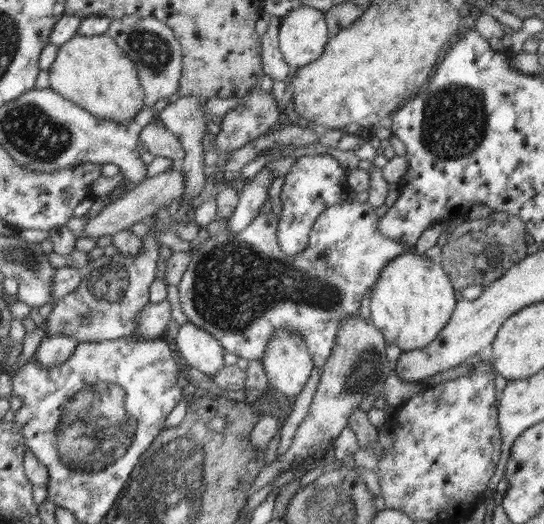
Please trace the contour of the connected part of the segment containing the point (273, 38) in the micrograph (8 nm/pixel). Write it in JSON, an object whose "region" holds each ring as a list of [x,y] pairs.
{"region":[[[273,16],[267,26],[266,34],[263,34],[260,46],[260,56],[262,59],[262,70],[272,80],[286,82],[291,74],[291,66],[285,62],[278,47],[278,33],[281,17]]]}

